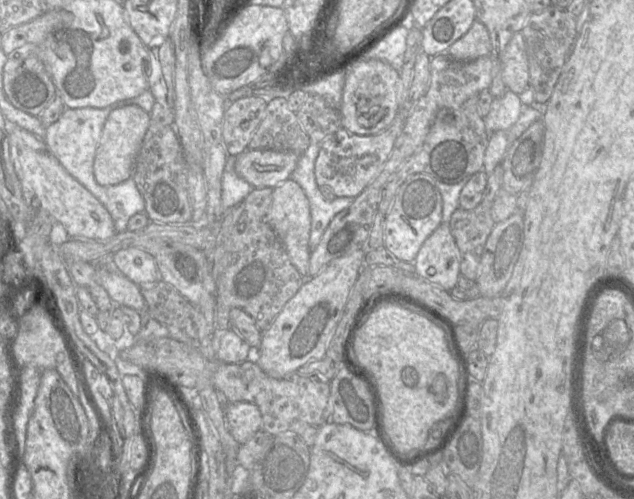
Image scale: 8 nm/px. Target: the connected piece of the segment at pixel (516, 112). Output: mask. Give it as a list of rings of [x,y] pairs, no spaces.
[[[507,89],[503,96],[493,100],[489,113],[483,117],[486,131],[508,130],[519,118],[521,108],[519,96]]]

